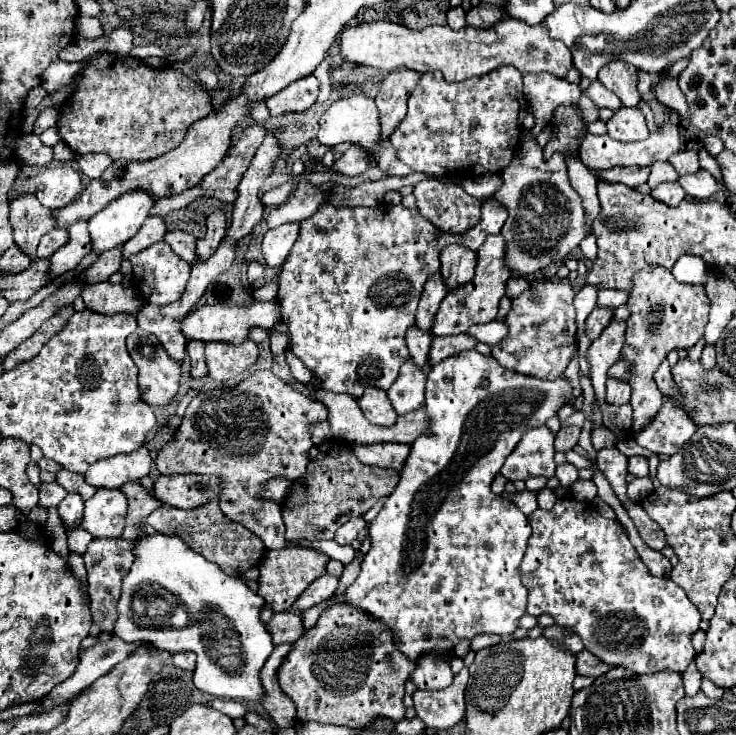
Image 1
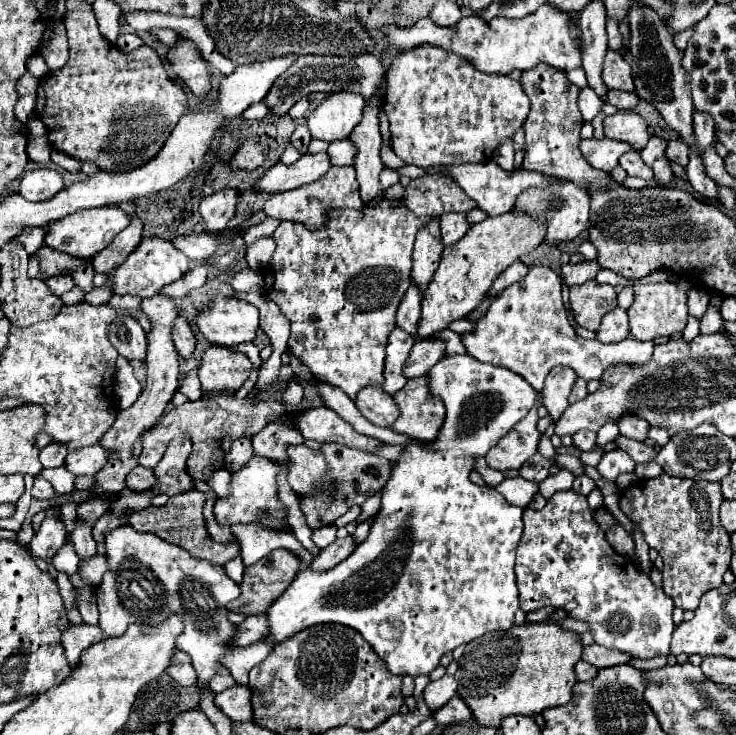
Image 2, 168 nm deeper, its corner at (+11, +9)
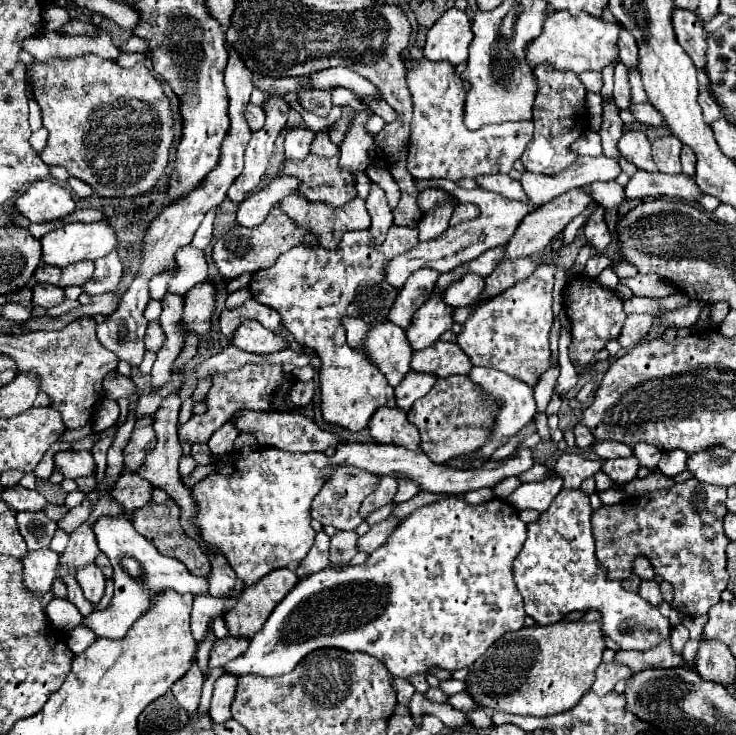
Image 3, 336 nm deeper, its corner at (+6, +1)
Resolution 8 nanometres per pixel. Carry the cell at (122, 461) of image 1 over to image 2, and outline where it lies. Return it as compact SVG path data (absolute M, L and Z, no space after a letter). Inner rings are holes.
M92 445L88 449L78 449L74 453L68 453L66 457L66 469L74 475L96 475L110 459L110 451L102 445Z

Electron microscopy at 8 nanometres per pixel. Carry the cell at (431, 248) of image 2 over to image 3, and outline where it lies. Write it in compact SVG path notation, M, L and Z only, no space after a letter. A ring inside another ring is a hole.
M449 201L449 205L441 205L437 209L433 209L433 213L427 213L419 223L417 223L417 231L419 231L419 241L429 241L429 239L437 239L447 227L449 227L449 219L453 215L453 201Z

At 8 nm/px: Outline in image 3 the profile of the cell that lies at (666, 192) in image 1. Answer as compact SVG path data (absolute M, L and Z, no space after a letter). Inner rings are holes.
M675 135L661 137L653 143L653 161L661 173L671 173L671 175L681 173L681 161L679 161L681 147L683 143Z

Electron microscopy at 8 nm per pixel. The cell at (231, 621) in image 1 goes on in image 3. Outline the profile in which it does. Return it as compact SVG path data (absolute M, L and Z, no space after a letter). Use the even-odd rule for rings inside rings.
M127 513L119 515L105 515L99 517L93 523L93 533L97 539L97 545L101 553L105 553L113 565L113 583L115 583L115 595L105 611L95 611L83 619L81 625L89 625L97 633L97 637L109 637L109 639L121 639L125 637L127 629L135 623L145 609L151 607L149 597L155 593L161 593L165 589L173 589L177 593L193 593L193 611L191 611L191 631L197 641L203 641L209 621L215 617L221 617L225 613L225 601L227 599L215 599L209 595L207 579L205 577L195 577L187 571L187 567L171 557L161 555L143 535L139 535Z

